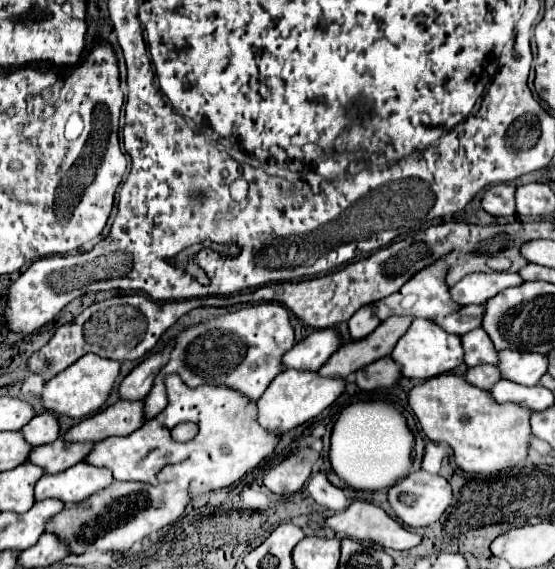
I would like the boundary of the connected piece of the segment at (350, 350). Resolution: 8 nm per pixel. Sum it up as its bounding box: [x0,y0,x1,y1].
[317,315,413,379]

